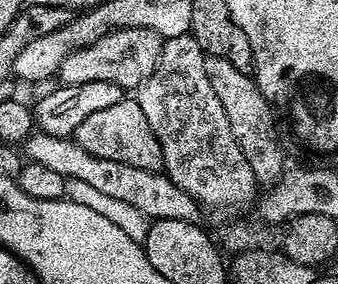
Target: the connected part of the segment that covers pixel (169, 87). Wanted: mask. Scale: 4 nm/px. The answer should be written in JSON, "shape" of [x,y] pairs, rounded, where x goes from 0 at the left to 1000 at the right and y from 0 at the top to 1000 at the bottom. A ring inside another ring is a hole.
{"shape":[[[559,113],[485,137],[470,218],[447,275],[408,310],[399,349],[470,496],[494,623],[598,729],[689,761],[746,729],[766,651],[615,285],[607,201]]]}

